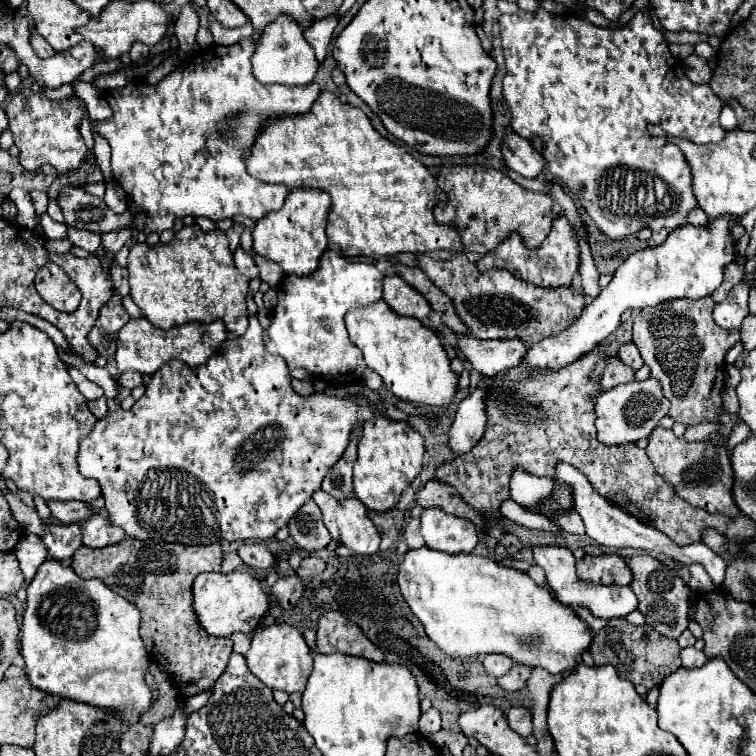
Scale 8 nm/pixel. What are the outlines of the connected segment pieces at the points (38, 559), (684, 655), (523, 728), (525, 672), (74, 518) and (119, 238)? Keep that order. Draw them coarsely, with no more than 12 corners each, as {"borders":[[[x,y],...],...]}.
{"borders":[[[23,535],[15,545],[21,573],[29,583],[47,549],[35,535]],[[695,647],[681,649],[681,667],[697,669],[707,657]],[[525,707],[507,713],[509,727],[529,737],[533,731],[531,713]],[[515,663],[497,683],[505,691],[521,691],[531,667]],[[49,501],[51,515],[81,523],[95,511],[83,501]],[[131,229],[101,235],[101,247],[107,253],[119,253],[131,239]]]}

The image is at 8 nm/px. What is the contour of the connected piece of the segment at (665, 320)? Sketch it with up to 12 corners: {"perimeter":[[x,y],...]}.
{"perimeter":[[713,299],[665,301],[633,321],[633,343],[693,427],[729,437],[721,405],[739,331],[713,321]]}

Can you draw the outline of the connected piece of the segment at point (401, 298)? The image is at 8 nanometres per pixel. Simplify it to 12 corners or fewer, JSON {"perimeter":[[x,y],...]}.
{"perimeter":[[399,275],[383,279],[383,299],[395,313],[425,321],[427,299]]}

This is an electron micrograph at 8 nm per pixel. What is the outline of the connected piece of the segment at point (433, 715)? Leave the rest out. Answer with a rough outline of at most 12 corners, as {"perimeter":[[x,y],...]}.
{"perimeter":[[437,709],[419,717],[419,733],[429,737],[441,729]]}

